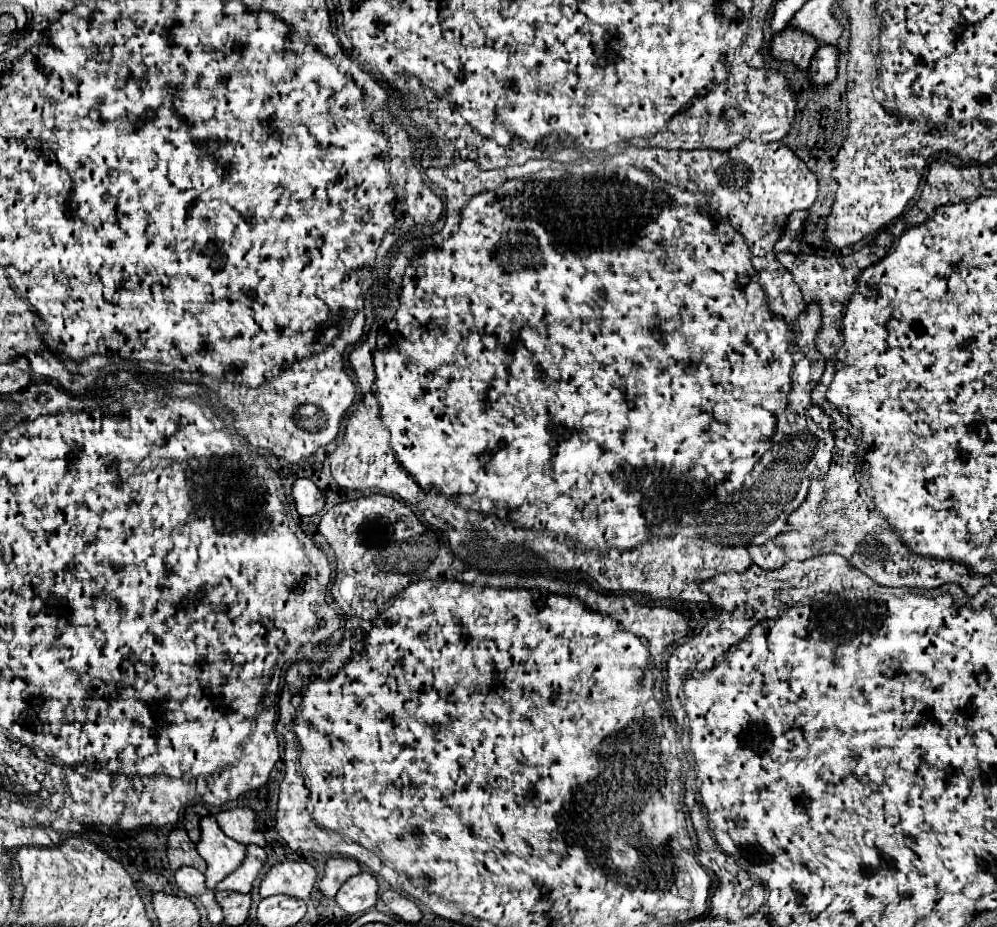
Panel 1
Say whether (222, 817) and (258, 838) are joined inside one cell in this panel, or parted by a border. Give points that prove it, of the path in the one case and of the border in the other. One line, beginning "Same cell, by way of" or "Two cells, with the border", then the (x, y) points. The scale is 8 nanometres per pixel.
Same cell, by way of (239, 834)

